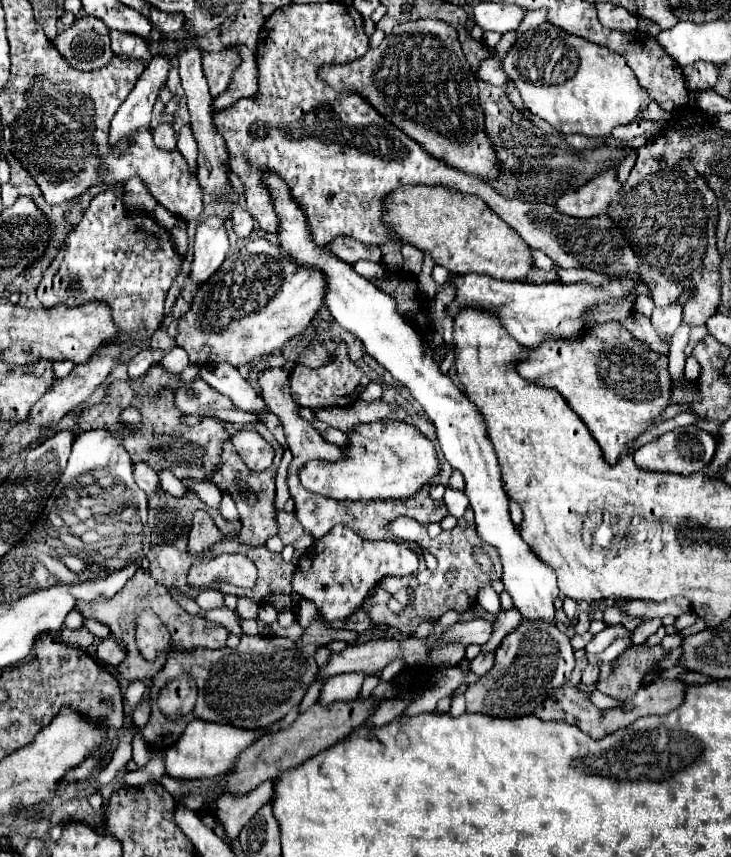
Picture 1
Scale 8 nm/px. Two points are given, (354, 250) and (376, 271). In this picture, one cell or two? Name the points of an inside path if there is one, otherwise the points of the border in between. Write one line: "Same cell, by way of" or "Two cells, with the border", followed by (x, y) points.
Two cells, with the border (352, 264), (356, 263), (356, 261), (359, 260), (366, 260), (369, 262), (381, 264)

